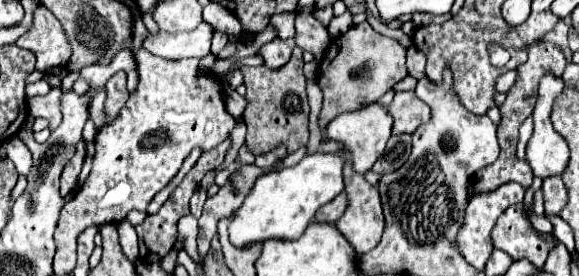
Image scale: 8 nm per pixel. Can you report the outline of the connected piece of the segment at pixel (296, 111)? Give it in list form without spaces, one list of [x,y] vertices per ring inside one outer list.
[[[299,47],[293,49],[291,61],[281,69],[267,67],[241,67],[245,77],[245,99],[247,107],[243,113],[243,121],[247,125],[247,147],[251,153],[261,155],[273,151],[277,145],[285,145],[289,153],[303,147],[309,139],[307,117],[309,103],[305,93],[305,75],[303,75],[303,51]]]

